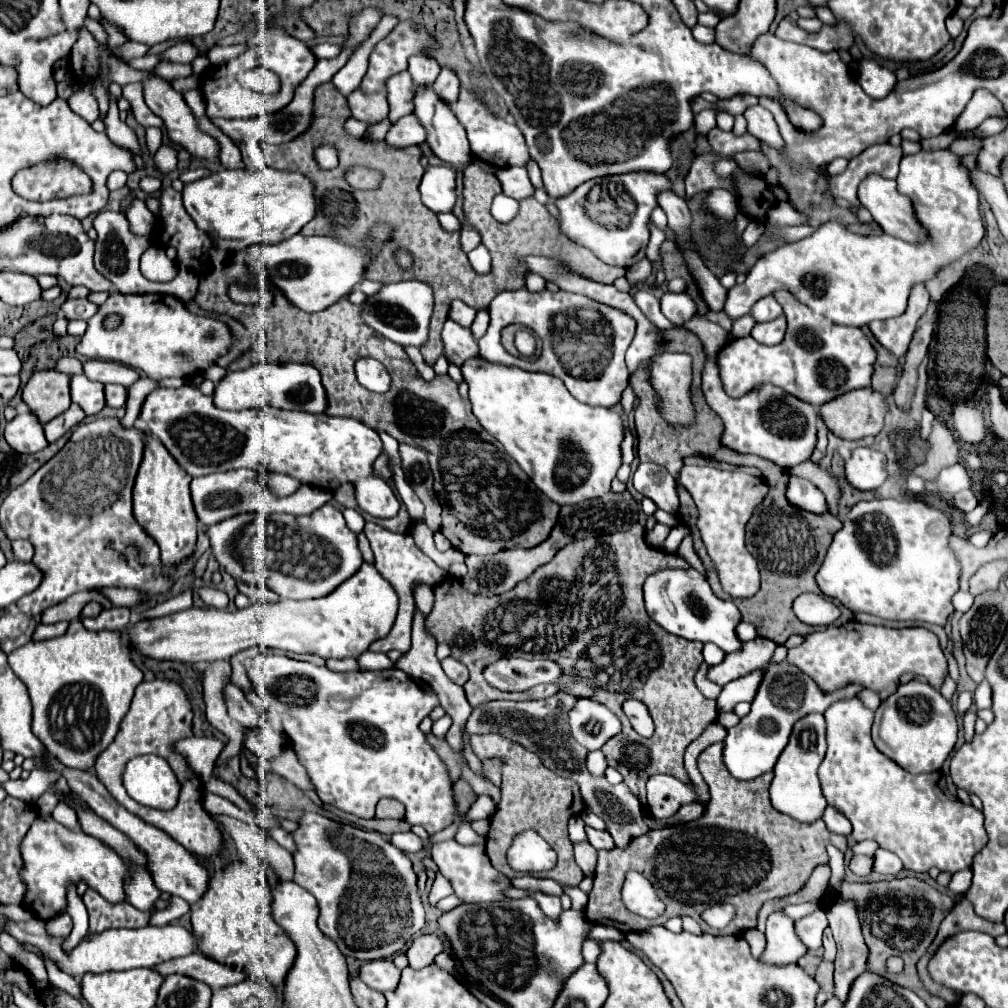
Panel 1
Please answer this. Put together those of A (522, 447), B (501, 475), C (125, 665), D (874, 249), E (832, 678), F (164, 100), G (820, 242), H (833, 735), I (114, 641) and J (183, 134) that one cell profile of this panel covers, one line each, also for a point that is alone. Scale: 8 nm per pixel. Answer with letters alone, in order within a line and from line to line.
A
B
C I
D G
E
F J
H

